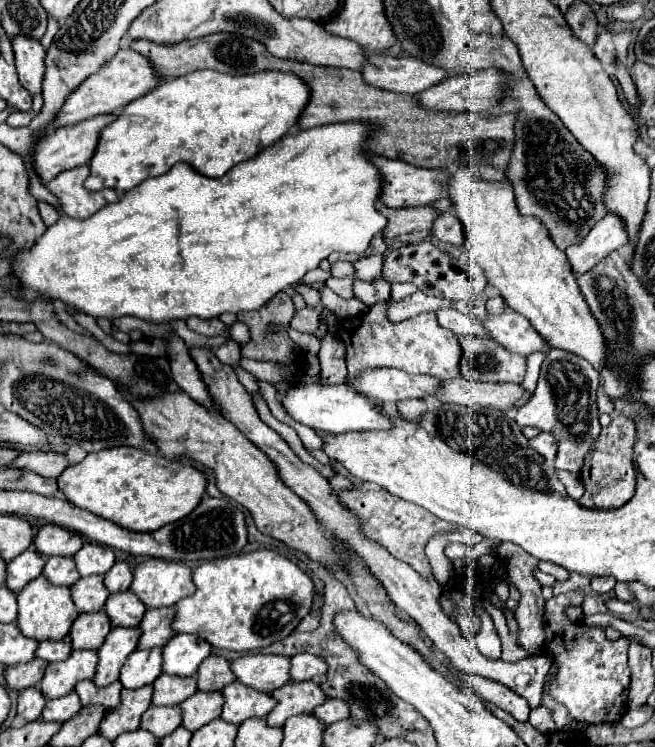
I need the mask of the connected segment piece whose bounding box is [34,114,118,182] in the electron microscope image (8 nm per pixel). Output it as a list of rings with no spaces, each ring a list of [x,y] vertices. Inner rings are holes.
[[[104,114],[104,116],[94,116],[88,120],[82,120],[74,126],[66,126],[66,128],[56,128],[48,138],[40,140],[40,144],[36,144],[34,148],[34,168],[40,174],[40,178],[44,182],[52,180],[58,172],[76,168],[76,166],[84,166],[88,164],[88,160],[94,156],[96,152],[96,144],[100,140],[100,132],[104,126],[112,124],[118,116],[116,114]]]

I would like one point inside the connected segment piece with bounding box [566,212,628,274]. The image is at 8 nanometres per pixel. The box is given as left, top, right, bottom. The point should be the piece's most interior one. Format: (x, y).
(610, 234)

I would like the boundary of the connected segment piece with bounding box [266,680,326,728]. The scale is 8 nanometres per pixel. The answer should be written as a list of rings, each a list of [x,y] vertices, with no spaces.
[[[290,682],[284,684],[282,688],[274,690],[272,696],[278,700],[276,708],[266,716],[268,726],[280,728],[290,716],[300,716],[300,714],[312,714],[316,706],[324,704],[326,696],[320,690],[318,684],[314,682]]]

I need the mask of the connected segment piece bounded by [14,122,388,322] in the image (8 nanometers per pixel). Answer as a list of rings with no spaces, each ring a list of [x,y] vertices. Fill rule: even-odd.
[[[340,122],[340,124],[326,124],[326,126],[316,126],[310,130],[300,130],[296,134],[286,134],[272,146],[264,148],[258,152],[252,160],[240,162],[234,166],[230,172],[226,172],[222,178],[206,178],[190,164],[176,164],[168,170],[168,174],[158,176],[158,178],[148,178],[144,184],[138,184],[132,188],[132,192],[126,192],[120,196],[116,204],[108,204],[102,210],[98,210],[94,216],[86,220],[76,220],[70,216],[60,216],[60,220],[50,226],[44,236],[32,246],[30,252],[18,252],[14,260],[14,274],[22,286],[20,296],[28,302],[32,302],[38,294],[52,298],[52,300],[62,300],[68,306],[74,306],[94,318],[106,316],[106,318],[118,318],[124,314],[138,316],[146,322],[168,322],[172,318],[188,318],[188,316],[198,316],[198,318],[214,318],[222,312],[240,312],[240,310],[258,310],[264,306],[274,294],[278,294],[284,288],[290,288],[292,284],[300,282],[302,276],[318,264],[328,258],[332,252],[346,252],[346,254],[364,254],[370,240],[378,236],[384,230],[384,224],[388,220],[376,210],[376,202],[380,198],[380,186],[382,186],[382,176],[380,170],[370,162],[364,142],[372,134],[372,124],[366,122]]]

